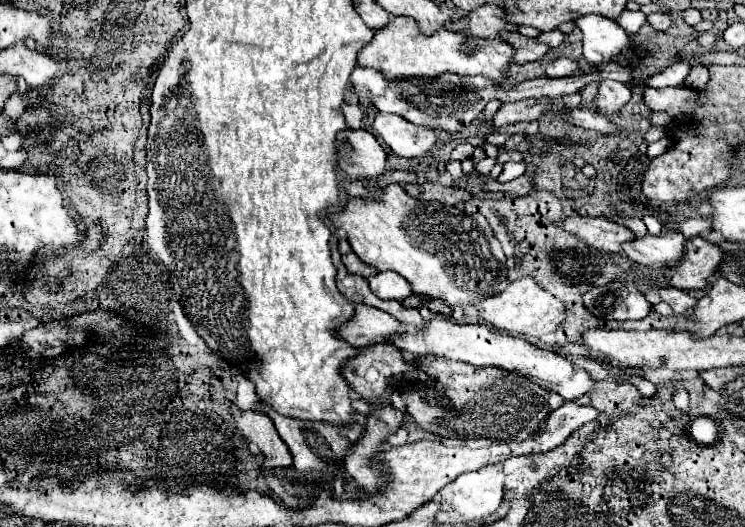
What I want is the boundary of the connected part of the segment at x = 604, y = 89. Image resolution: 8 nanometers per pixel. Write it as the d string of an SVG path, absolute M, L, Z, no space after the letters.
M601 80L597 92L597 108L605 114L615 114L623 104L631 98L631 88L625 82L617 80Z

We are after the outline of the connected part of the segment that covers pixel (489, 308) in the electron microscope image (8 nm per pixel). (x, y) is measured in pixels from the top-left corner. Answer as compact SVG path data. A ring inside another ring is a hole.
M525 276L525 278L511 282L503 292L499 292L497 296L479 300L475 306L479 310L479 316L485 322L493 324L495 328L503 328L503 330L517 332L517 334L527 334L533 338L555 332L565 322L563 302L559 298L555 298L553 294L549 294L545 288L541 288L535 282L535 278L531 278L531 276Z

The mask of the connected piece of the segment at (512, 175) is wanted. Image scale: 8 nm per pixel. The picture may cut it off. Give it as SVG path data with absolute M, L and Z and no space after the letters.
M508 162L503 165L503 171L498 177L498 181L501 183L509 182L513 179L518 178L524 174L526 166L524 162L514 163Z

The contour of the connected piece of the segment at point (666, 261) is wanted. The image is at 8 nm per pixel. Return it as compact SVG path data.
M663 232L659 236L647 234L633 242L623 244L623 252L637 264L649 268L671 268L683 260L685 236L677 232Z

